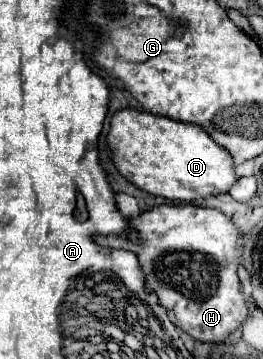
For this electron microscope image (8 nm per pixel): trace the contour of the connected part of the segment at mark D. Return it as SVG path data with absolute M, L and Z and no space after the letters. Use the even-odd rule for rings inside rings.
M126 107L112 115L106 139L110 159L122 177L142 191L170 201L190 203L208 195L226 193L238 179L228 151L218 147L204 129L190 123L178 123L168 117Z

